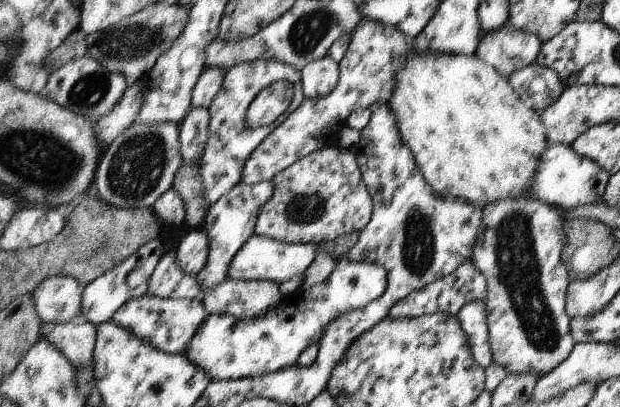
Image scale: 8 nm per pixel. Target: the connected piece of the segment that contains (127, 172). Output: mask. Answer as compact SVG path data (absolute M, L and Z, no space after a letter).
M134 123L132 129L120 135L118 141L104 152L95 192L107 202L124 209L152 208L162 193L173 188L176 173L182 167L179 128L176 123Z

